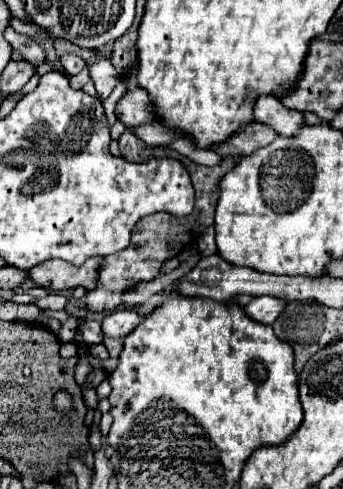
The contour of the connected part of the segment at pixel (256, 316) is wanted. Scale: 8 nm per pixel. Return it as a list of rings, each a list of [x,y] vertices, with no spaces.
[[[259,296],[259,298],[253,298],[243,310],[247,312],[247,316],[251,316],[259,324],[273,324],[279,312],[283,312],[285,304],[287,302],[277,300],[273,296]]]

